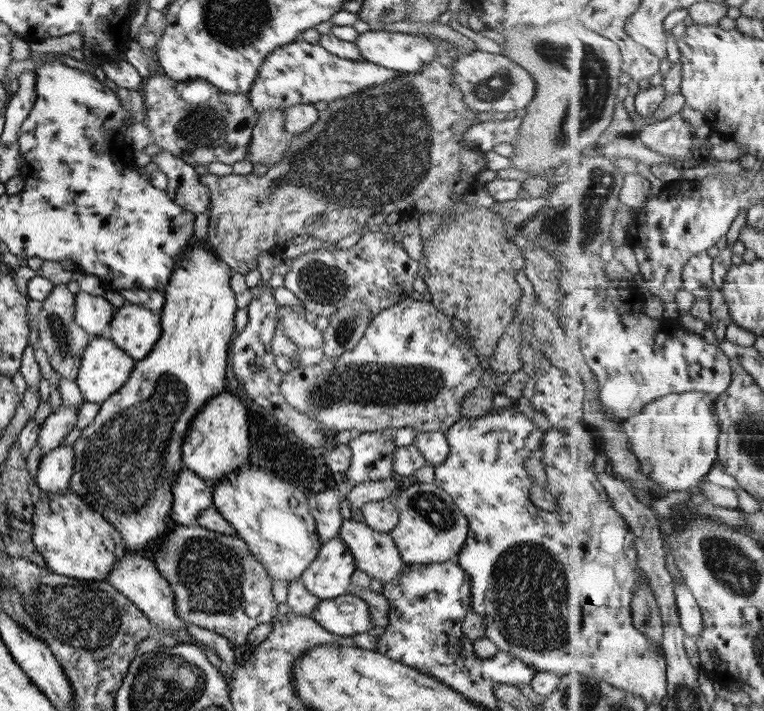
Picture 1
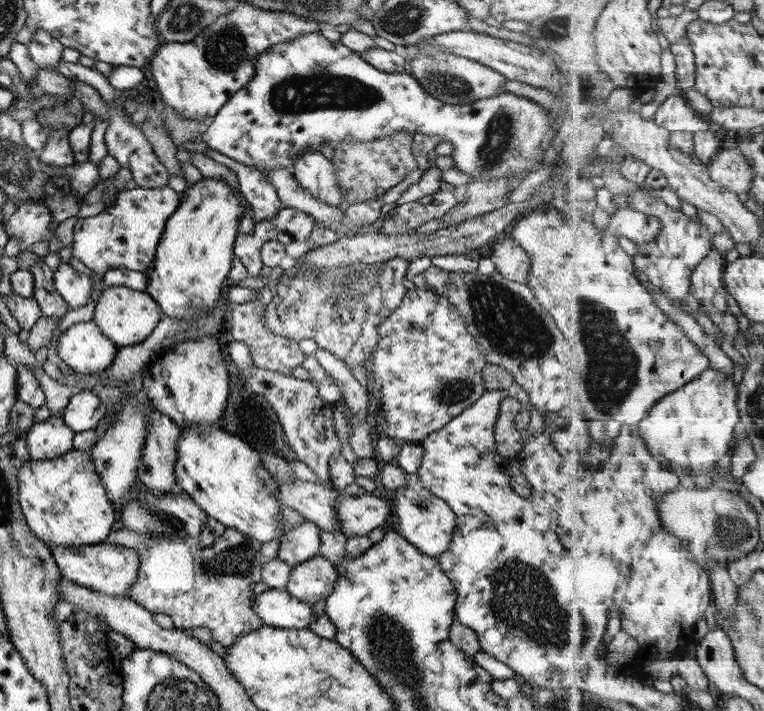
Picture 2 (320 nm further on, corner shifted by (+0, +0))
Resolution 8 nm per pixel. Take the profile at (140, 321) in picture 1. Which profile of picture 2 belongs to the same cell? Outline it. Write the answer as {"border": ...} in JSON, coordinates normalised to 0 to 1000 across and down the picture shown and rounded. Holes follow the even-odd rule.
{"border":[[[154,402],[135,404],[128,418],[119,451],[153,489],[177,485],[194,475],[211,444],[208,430],[191,414],[191,409],[182,411]]]}

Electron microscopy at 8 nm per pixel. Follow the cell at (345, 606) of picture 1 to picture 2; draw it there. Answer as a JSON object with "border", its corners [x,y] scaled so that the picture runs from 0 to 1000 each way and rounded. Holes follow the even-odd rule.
{"border":[[[363,827],[342,833],[330,844],[331,861],[343,878],[360,883],[402,885],[403,875],[410,872],[407,852]]]}

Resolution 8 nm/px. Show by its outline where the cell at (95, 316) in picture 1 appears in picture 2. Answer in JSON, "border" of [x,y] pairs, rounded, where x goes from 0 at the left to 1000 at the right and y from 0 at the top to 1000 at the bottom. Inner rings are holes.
{"border":[[[79,370],[69,384],[69,402],[84,422],[89,436],[103,436],[111,430],[119,414],[119,397],[109,383],[88,370]]]}

